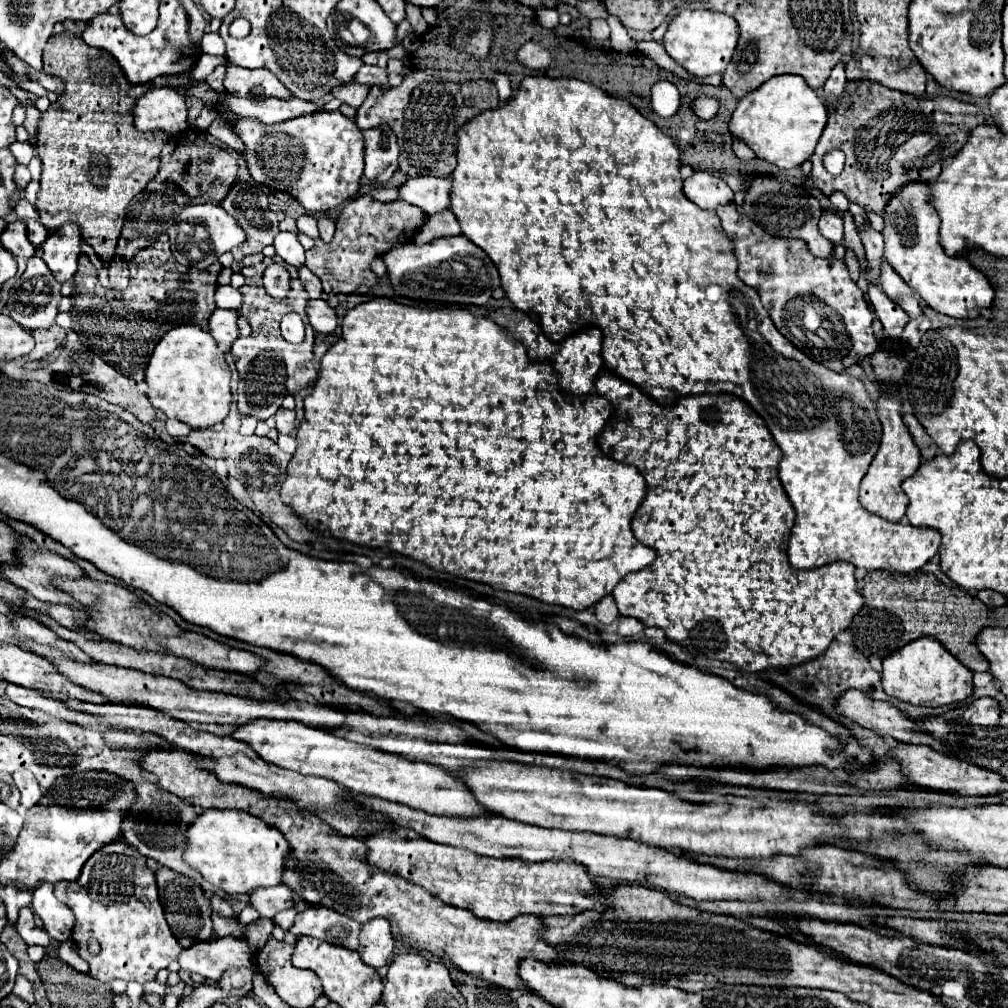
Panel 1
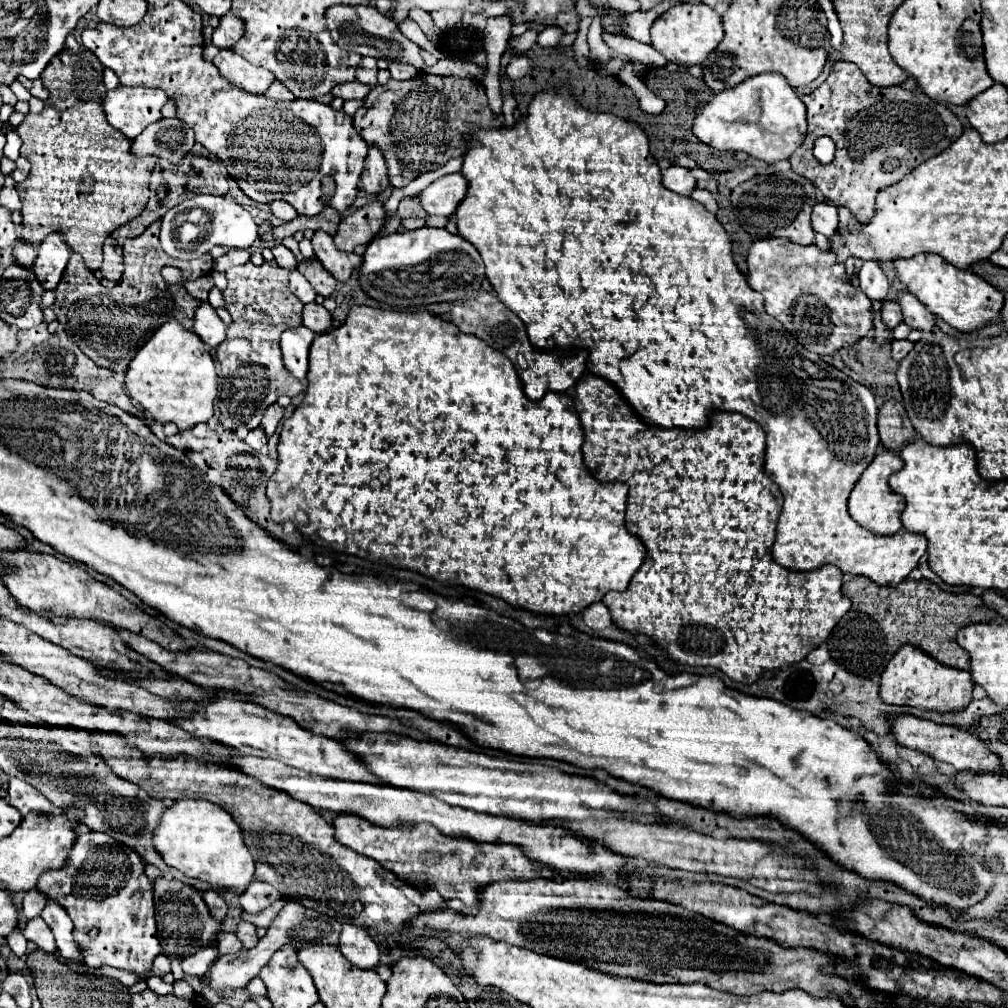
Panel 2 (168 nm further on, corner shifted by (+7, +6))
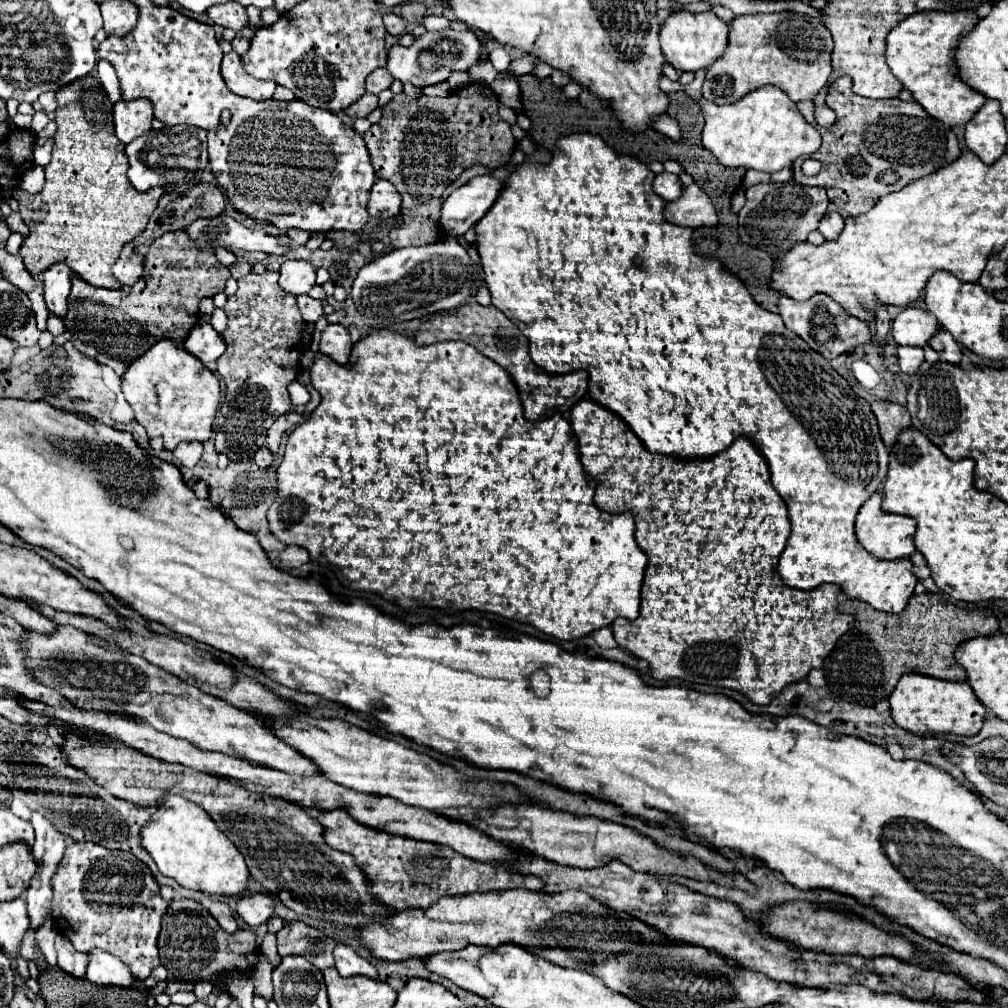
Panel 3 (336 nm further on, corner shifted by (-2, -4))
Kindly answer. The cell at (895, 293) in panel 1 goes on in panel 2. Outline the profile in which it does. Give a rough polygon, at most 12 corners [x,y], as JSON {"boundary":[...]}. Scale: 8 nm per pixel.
{"boundary":[[897,292],[903,322],[933,330],[935,316],[911,294]]}

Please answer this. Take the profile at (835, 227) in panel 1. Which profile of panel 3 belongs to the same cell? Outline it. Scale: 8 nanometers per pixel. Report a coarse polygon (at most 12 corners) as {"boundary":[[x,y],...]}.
{"boundary":[[826,212],[818,230],[826,240],[836,240],[844,230],[838,212]]}

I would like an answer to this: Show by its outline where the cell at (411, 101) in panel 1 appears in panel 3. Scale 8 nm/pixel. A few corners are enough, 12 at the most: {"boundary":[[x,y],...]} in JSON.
{"boundary":[[482,82],[394,96],[362,134],[402,196],[392,248],[440,240],[444,188],[516,140]]}

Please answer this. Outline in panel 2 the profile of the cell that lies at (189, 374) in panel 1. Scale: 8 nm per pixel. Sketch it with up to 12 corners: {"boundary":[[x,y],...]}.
{"boundary":[[177,320],[129,364],[127,394],[187,430],[215,412],[215,358]]}

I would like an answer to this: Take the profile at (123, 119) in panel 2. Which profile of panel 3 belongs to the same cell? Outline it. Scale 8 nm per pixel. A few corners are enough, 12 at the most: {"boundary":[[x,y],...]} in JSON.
{"boundary":[[150,102],[114,104],[114,128],[122,144],[150,132]]}

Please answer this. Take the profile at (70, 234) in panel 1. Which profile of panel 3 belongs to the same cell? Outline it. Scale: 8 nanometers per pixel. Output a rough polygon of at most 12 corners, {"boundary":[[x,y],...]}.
{"boundary":[[54,264],[42,274],[44,302],[66,316],[70,268]]}

